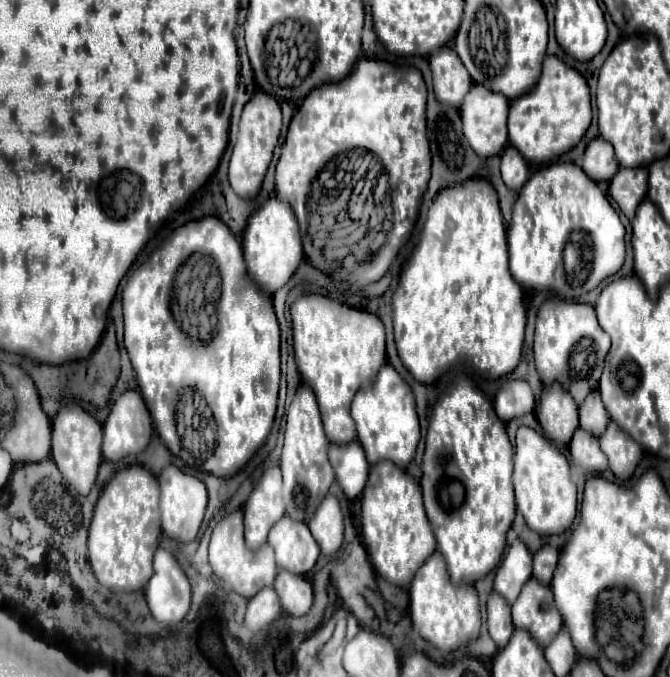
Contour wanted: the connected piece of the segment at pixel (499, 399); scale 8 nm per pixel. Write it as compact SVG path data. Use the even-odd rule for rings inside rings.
M521 379L507 381L495 397L495 413L503 423L533 413L533 409L535 409L535 397L527 381Z

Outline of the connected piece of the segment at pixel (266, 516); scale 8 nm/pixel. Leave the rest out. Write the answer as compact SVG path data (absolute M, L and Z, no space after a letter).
M269 467L253 493L249 495L245 509L245 543L249 549L259 549L267 543L269 529L285 515L285 503L281 497L281 469Z

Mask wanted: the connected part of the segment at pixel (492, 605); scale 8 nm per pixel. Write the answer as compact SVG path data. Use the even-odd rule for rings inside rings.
M491 593L487 601L487 625L489 625L489 635L495 641L497 649L503 649L511 635L513 635L513 621L509 617L509 603L503 597L497 597L497 593Z

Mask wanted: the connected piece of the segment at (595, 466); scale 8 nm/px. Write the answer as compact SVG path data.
M577 429L577 433L573 435L569 451L573 463L579 465L587 475L595 475L607 469L605 453L601 453L599 441L593 435L585 433L583 429Z

